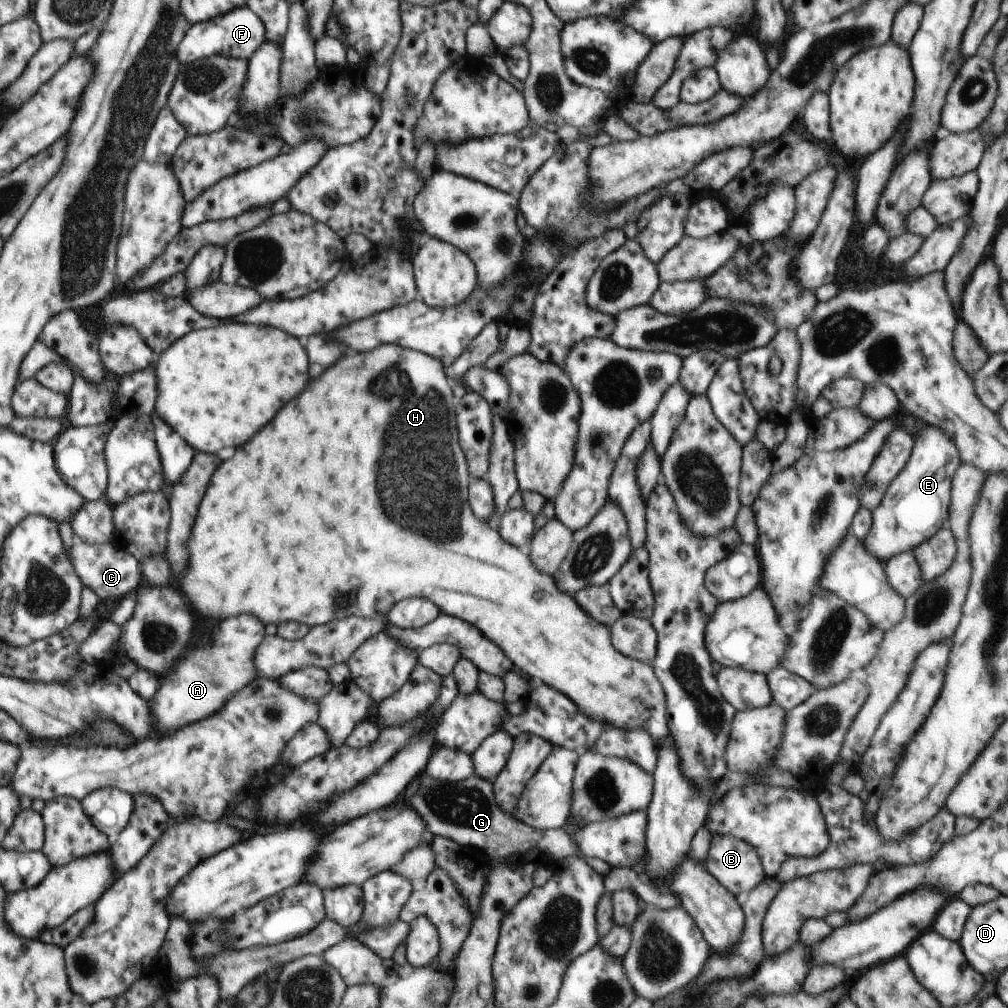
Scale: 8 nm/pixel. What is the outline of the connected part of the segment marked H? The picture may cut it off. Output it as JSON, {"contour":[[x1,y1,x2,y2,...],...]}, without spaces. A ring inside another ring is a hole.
{"contour":[[386,343,370,352,342,358,342,362,338,362,334,368,328,368,320,380,312,380,310,388,306,388,306,392,302,392,298,400,290,400,290,404,286,404,286,408,282,408,282,412,278,412,278,416,266,428,262,428,262,432,258,432,258,436,254,436,254,440,250,440,246,448,238,448,232,458,222,462,218,476,214,476,214,484,210,484,210,492,205,492,206,500,201,500,202,508,197,508,198,524,193,524,194,536,189,536,190,570,185,570,174,582,180,580,182,592,190,596,192,608,204,620,212,618,212,622,218,622,228,616,246,612,260,616,264,624,272,622,279,625,286,621,296,621,310,628,347,616,386,618,397,602,416,598,420,594,422,598,436,602,442,612,474,624,495,645,500,644,506,656,514,662,515,668,534,678,540,678,540,682,566,694,591,721,606,722,624,731,642,728,652,736,654,742,662,742,670,734,666,722,667,702,661,680,658,680,652,665,620,654,612,646,613,642,610,642,610,626,596,622,575,597,556,584,552,575,541,573,528,555,518,547,506,543,495,526,480,520,472,512,469,505,469,484,472,477,459,443,455,417,457,398,452,394,453,385,448,380,445,369,441,360,428,356,425,352],[384,496,390,496,390,502,386,502]]}

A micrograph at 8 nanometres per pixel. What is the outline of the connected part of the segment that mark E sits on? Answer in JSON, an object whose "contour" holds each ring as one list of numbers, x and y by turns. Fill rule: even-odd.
{"contour":[[926,426,916,436,913,451,906,466,890,483,880,504,871,512,873,523,869,533,862,540,864,548,884,564,893,556,905,553,906,551,914,551,917,546,932,538,944,526,948,526,951,480,961,461,958,449,955,444,952,444,952,440,948,436,944,436,944,434,940,434,940,428]]}

